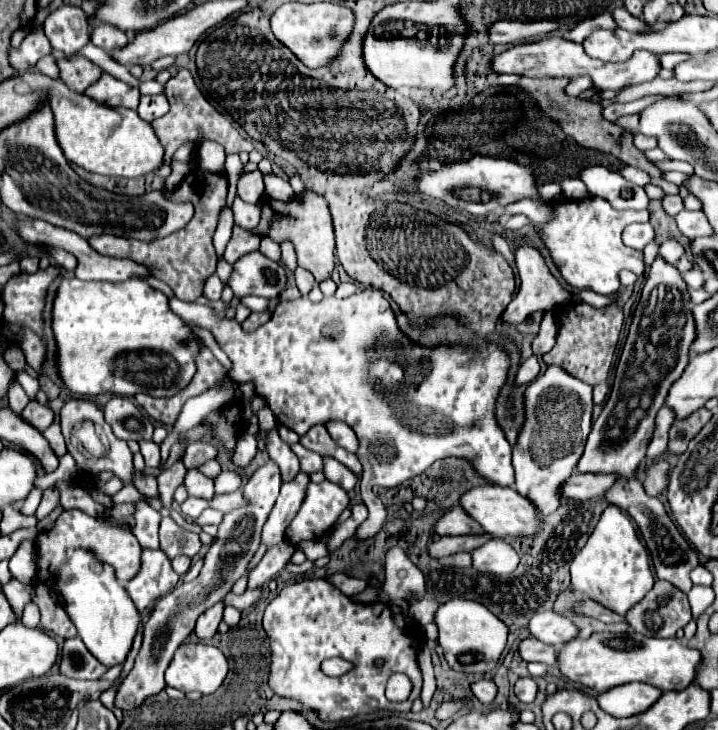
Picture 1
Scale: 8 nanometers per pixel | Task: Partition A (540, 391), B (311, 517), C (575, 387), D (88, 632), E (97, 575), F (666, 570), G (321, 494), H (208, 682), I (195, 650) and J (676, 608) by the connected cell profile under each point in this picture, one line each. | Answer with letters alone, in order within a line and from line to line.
A C
B G
D E
F
H I
J

